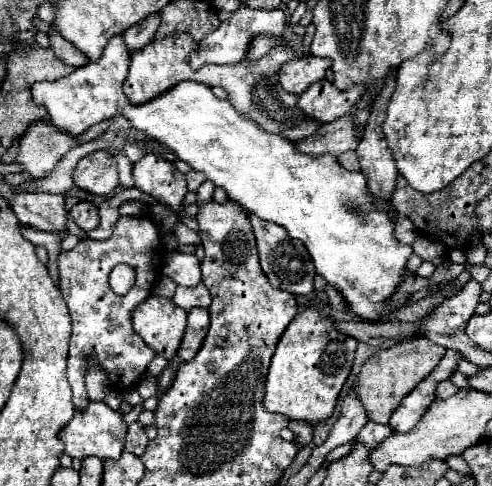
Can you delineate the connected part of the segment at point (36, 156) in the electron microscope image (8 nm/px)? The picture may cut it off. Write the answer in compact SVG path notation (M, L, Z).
M36 122L20 140L18 164L24 164L26 172L34 178L46 178L74 144L78 144L78 140L60 132L52 122Z

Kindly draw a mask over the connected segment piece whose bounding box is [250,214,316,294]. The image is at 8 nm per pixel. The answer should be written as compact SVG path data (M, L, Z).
M250 214L250 222L254 228L254 236L256 236L256 244L258 244L258 254L260 254L260 266L262 272L266 274L268 282L284 292L290 294L310 294L314 290L314 264L310 260L310 254L306 250L306 246L300 240L292 240L288 236L288 232L272 222L260 220L258 216Z

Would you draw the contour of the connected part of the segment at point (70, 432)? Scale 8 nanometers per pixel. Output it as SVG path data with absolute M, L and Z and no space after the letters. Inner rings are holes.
M90 402L90 406L82 412L76 412L74 418L70 420L70 424L66 424L66 428L62 428L60 432L60 440L66 446L66 454L78 460L84 460L86 456L98 456L102 460L112 458L118 460L118 456L124 450L124 438L126 438L126 422L122 420L120 412L114 412L112 408L108 408L104 402Z

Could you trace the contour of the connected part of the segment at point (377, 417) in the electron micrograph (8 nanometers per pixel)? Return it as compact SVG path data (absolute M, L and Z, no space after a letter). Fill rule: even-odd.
M416 338L416 340L404 340L404 342L396 342L392 348L378 352L376 356L372 356L360 370L358 378L356 378L356 394L360 398L360 402L366 408L366 416L370 422L376 424L388 424L392 412L398 408L398 404L404 400L404 396L408 392L414 390L414 386L424 380L434 366L440 362L440 358L444 356L444 348L440 348L438 344L426 340L426 338Z

